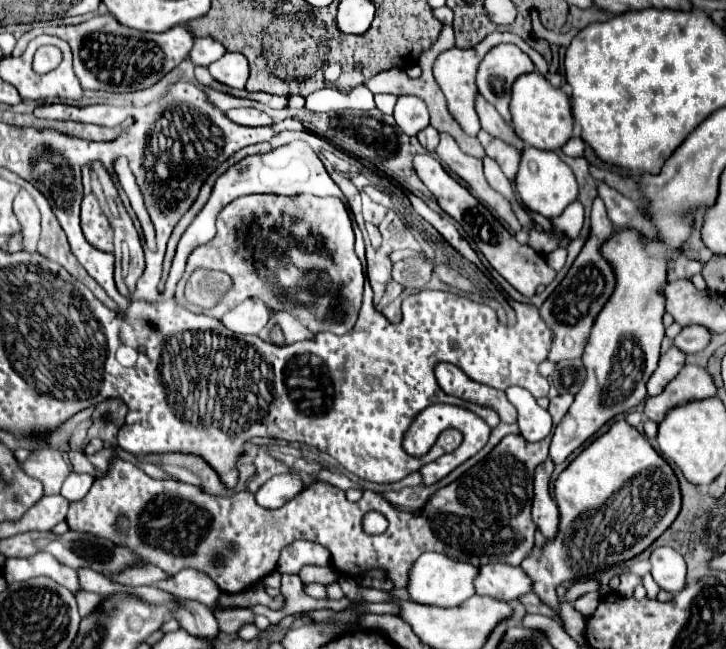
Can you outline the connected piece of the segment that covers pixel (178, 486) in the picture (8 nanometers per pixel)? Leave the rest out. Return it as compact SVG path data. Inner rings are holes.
M571 393L551 399L553 428L547 439L527 443L521 435L503 437L483 461L451 485L439 489L421 515L395 509L375 491L365 491L357 503L349 503L339 487L325 481L309 485L279 509L265 509L257 505L249 491L235 493L233 497L215 497L177 479L151 479L137 465L115 457L105 475L95 479L89 493L69 503L67 525L69 529L131 547L131 551L139 551L143 563L153 563L167 575L187 567L203 571L225 593L241 593L275 571L281 549L297 539L309 539L327 547L331 563L341 575L357 581L367 571L381 569L395 587L407 585L407 569L425 551L445 553L475 567L487 563L521 565L531 555L535 541L535 523L531 523L533 473L547 459L553 432L573 399ZM371 509L381 511L389 519L389 529L383 535L371 537L361 529L361 519ZM121 513L131 521L127 535L115 531L115 519ZM219 551L223 565L213 567L211 559Z

